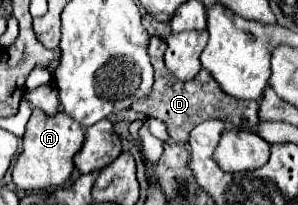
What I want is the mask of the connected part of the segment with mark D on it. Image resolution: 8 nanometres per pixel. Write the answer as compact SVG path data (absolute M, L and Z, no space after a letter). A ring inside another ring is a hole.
M151 36L149 54L151 54L151 64L155 66L155 86L153 86L153 94L147 100L137 100L131 104L131 108L135 112L143 112L147 116L153 116L153 118L165 122L169 136L179 144L187 144L189 132L205 120L229 120L237 128L255 130L257 120L259 120L259 116L257 116L259 104L253 104L253 102L245 104L243 100L233 100L233 96L225 96L225 92L221 92L221 88L217 88L213 76L209 76L209 72L205 72L205 68L191 82L177 80L165 68L165 62L163 62L165 48L167 48L165 40Z

